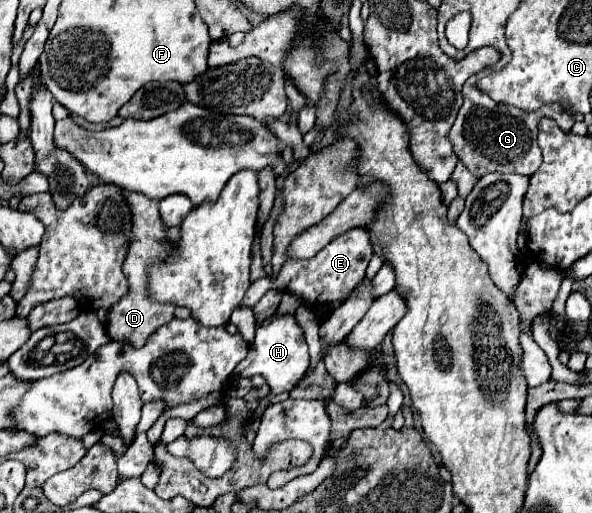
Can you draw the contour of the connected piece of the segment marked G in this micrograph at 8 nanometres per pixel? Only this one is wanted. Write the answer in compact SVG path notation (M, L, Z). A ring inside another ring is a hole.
M474 84L474 94L464 96L464 104L458 110L448 138L458 158L464 160L466 168L474 176L484 176L488 172L518 172L532 176L542 164L542 150L536 142L538 122L542 118L552 118L564 132L570 132L576 122L560 104L544 106L542 114L528 114L518 108L494 102Z

